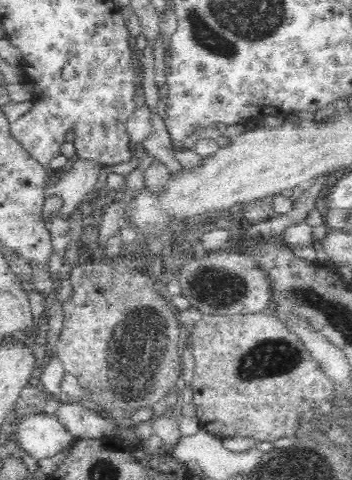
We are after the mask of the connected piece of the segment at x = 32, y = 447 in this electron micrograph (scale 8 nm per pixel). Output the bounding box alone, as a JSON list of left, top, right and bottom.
[17,411,75,461]

